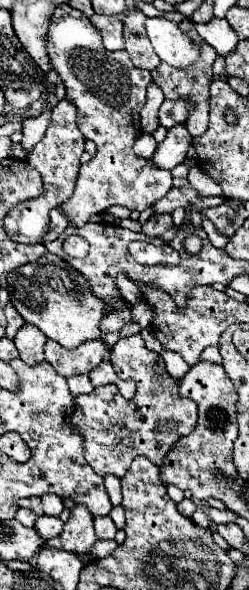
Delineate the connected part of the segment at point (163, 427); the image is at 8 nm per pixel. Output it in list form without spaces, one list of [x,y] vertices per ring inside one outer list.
[[[139,334],[121,338],[111,348],[111,364],[119,380],[135,380],[137,392],[133,400],[125,400],[115,384],[95,388],[91,394],[77,396],[69,424],[79,428],[85,438],[85,460],[99,474],[113,474],[123,478],[135,456],[149,458],[161,466],[175,440],[187,436],[197,424],[197,404],[179,396],[179,380],[171,378],[165,370],[161,354],[145,348]]]

